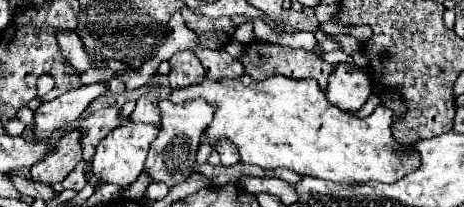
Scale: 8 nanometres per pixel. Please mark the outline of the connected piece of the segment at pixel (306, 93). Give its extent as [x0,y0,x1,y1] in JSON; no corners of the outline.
[168,75,418,183]

